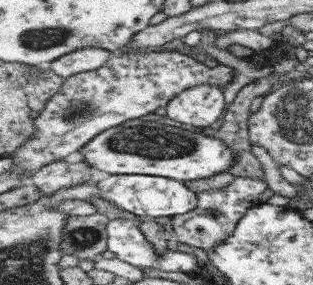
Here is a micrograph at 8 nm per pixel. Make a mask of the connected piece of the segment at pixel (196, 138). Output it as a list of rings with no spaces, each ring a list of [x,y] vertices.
[[[140,118],[105,130],[80,150],[82,159],[110,174],[144,174],[173,178],[178,181],[204,180],[222,172],[230,173],[236,152],[218,136],[206,136],[190,129],[166,126],[162,122],[146,122]]]

